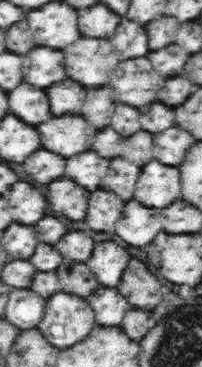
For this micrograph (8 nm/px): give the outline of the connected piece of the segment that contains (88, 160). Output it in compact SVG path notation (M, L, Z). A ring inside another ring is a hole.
M88 150L66 160L66 176L86 190L94 192L100 188L100 180L108 170L108 160Z

